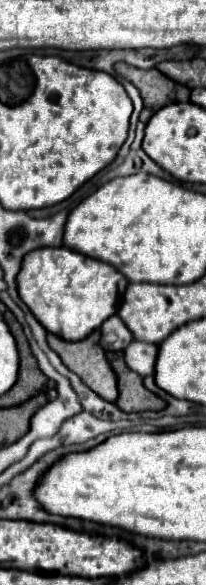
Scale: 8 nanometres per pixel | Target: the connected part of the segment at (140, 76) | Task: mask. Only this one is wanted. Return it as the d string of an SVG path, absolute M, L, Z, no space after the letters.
M116 63L114 65L116 73L122 75L124 79L132 81L144 99L144 109L140 113L140 121L146 123L158 109L162 109L168 103L180 103L180 101L190 101L190 89L186 85L180 85L160 73L158 69L136 69L126 63Z

